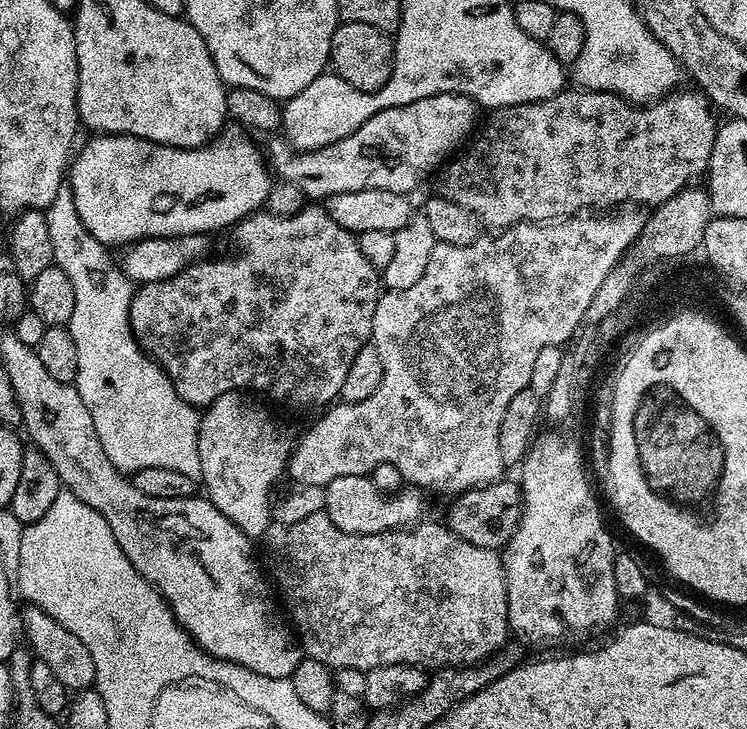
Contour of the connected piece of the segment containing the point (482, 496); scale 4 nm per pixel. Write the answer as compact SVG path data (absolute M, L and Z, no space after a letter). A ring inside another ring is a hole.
M501 478L493 484L485 484L479 488L470 488L455 497L456 500L448 508L446 527L458 538L483 548L503 549L505 544L520 525L520 515L524 509L524 494L515 479Z

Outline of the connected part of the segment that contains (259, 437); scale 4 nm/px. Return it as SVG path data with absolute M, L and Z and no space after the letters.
M227 392L217 398L213 404L203 409L198 430L198 462L200 463L199 479L206 491L207 499L214 507L222 510L238 530L242 530L249 538L263 537L270 523L270 501L273 499L272 487L276 479L285 475L290 455L290 440L280 433L272 416L260 404L251 404L247 395L240 392Z

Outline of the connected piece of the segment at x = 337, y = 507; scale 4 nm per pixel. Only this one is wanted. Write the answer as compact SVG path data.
M346 474L346 478L334 478L334 482L324 485L324 493L324 512L330 522L334 522L338 530L346 530L346 534L392 532L395 528L415 525L423 517L420 515L424 512L425 497L419 491L401 490L395 494L379 492L368 476Z

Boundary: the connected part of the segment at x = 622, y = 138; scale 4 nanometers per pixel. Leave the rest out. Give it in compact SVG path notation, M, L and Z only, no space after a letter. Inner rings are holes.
M562 90L557 96L550 97L549 100L539 100L529 104L515 104L509 108L493 111L489 115L492 117L489 118L488 125L484 129L482 129L483 127L479 129L479 132L481 131L480 137L478 137L478 132L475 139L459 155L449 159L446 167L439 173L439 176L441 175L440 188L438 188L439 196L450 202L458 202L458 206L470 210L470 214L474 214L480 219L481 225L485 229L503 230L512 227L514 224L525 222L552 222L557 218L571 218L583 213L585 211L583 208L612 208L615 204L648 204L647 206L655 206L666 202L667 199L672 198L684 188L695 185L699 181L696 179L699 176L701 179L707 173L710 150L714 150L718 120L712 117L712 112L714 113L713 105L703 92L699 90L691 90L692 92L673 90L667 96L660 97L659 100L637 106L620 96L615 96L612 92L568 91Z

